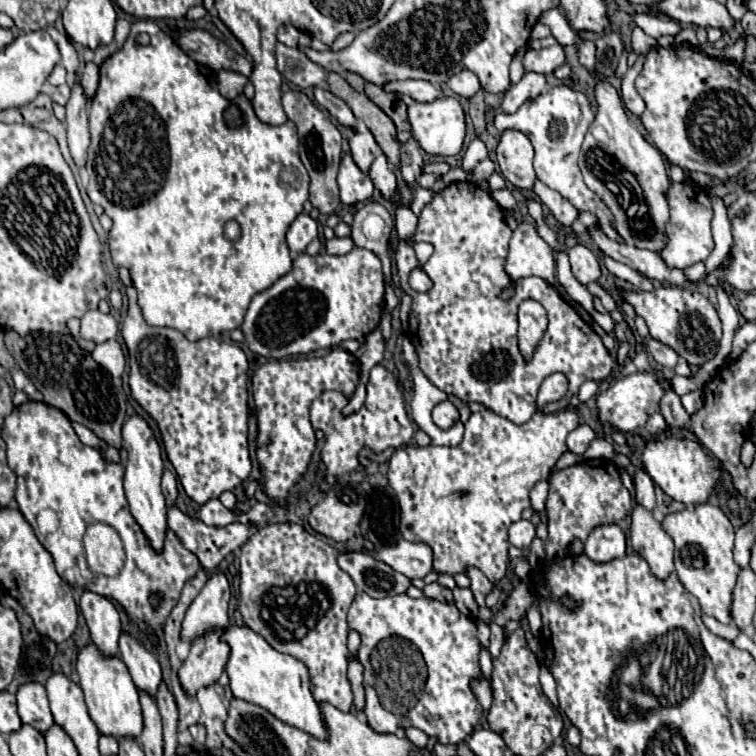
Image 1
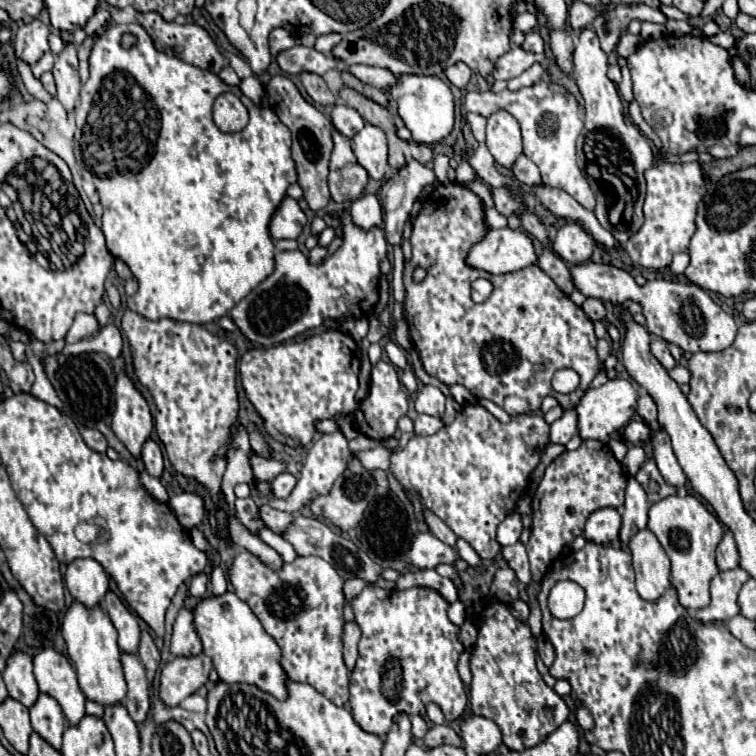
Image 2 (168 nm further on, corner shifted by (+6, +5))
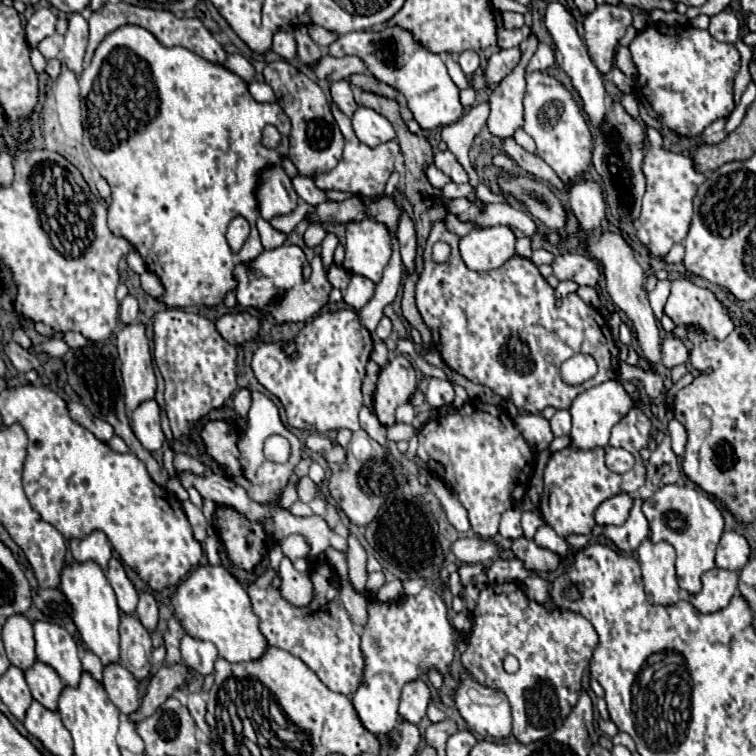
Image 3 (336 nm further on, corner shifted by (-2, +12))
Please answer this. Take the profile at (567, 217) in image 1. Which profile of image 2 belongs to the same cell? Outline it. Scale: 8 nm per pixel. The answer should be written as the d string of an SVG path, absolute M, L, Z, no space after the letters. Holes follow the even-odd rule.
M520 155L514 165L512 165L512 173L514 177L524 183L524 185L532 185L532 183L540 183L540 173L538 173L538 167L526 157L526 155Z

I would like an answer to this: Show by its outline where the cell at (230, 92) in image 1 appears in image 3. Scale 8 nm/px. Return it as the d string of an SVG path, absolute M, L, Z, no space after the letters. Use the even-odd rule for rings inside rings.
M230 54L228 60L224 62L224 66L226 66L230 72L238 74L238 76L240 76L242 80L246 80L246 82L250 82L250 80L254 78L254 68L252 68L252 64L250 64L244 56L240 56L240 54Z

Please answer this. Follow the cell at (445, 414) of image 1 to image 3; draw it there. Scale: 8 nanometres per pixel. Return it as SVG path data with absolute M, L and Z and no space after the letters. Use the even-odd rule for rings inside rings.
M430 378L428 388L426 388L426 402L432 408L440 408L446 404L452 404L454 400L454 388L448 380L438 380L438 378Z

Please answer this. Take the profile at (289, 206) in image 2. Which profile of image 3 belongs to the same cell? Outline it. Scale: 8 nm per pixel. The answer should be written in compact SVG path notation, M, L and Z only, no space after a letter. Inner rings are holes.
M282 166L268 168L262 174L262 186L256 192L260 216L264 220L272 220L274 216L288 216L298 206L296 190L292 188L292 180L282 170Z

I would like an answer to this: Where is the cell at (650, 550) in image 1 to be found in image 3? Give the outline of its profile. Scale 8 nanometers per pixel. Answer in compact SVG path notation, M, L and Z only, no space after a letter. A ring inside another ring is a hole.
M650 536L638 548L638 562L644 576L646 598L652 604L674 604L680 600L674 558L674 548L668 542L654 544Z

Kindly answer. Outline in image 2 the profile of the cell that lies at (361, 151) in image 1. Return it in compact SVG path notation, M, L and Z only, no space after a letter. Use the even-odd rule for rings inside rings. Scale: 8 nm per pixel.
M336 103L332 107L330 117L332 117L334 127L346 137L356 135L356 131L360 131L360 127L364 127L364 119L358 115L358 111L348 105L342 105L342 103Z

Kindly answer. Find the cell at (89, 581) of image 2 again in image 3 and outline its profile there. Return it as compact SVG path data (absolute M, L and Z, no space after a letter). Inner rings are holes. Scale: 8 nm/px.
M92 532L84 540L70 540L70 552L76 562L96 562L104 572L108 570L108 560L112 558L112 548L102 532Z

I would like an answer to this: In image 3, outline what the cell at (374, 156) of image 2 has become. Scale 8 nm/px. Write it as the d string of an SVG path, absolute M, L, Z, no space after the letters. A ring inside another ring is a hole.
M358 108L352 116L352 126L358 140L370 148L376 148L396 138L392 124L370 108Z

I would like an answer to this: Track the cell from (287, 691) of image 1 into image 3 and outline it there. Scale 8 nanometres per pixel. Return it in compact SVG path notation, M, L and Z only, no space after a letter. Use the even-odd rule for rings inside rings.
M208 564L194 568L190 578L176 588L172 604L176 618L182 618L184 630L198 640L216 644L220 658L228 662L252 662L264 656L268 640L264 640L260 632L260 620L256 620L256 612L252 612L246 590L224 566Z

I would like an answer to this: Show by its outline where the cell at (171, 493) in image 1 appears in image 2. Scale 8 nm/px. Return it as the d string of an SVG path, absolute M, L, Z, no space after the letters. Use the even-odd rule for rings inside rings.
M146 439L146 443L142 445L142 461L144 461L146 471L148 471L150 475L156 475L156 477L162 475L164 459L162 459L162 453L160 453L160 447L158 447L156 441Z

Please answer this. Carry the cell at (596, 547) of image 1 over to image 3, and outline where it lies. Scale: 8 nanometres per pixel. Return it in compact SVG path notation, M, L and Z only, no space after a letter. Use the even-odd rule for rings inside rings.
M618 494L608 500L604 500L596 510L596 524L608 526L608 524L624 524L628 518L628 512L632 508L632 498L628 494Z

